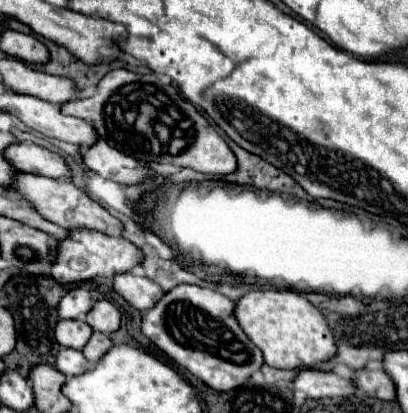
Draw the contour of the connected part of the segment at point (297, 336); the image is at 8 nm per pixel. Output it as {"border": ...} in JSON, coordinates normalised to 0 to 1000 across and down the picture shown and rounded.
{"border":[[[618,702],[598,722],[578,731],[578,770],[603,804],[603,814],[642,847],[647,877],[672,886],[672,891],[696,891],[696,896],[745,896],[745,891],[770,891],[775,881],[804,877],[828,857],[824,843],[824,818],[819,799],[809,799],[799,765],[760,736],[745,717],[716,702]]]}

